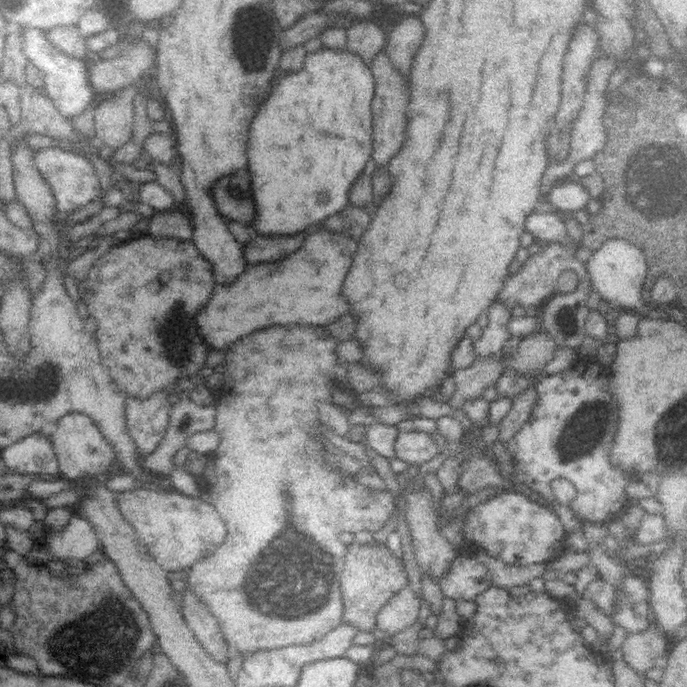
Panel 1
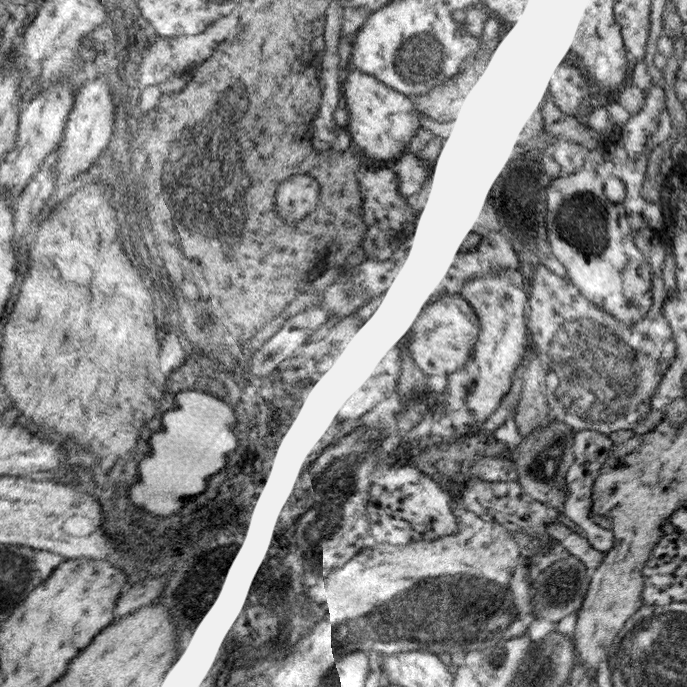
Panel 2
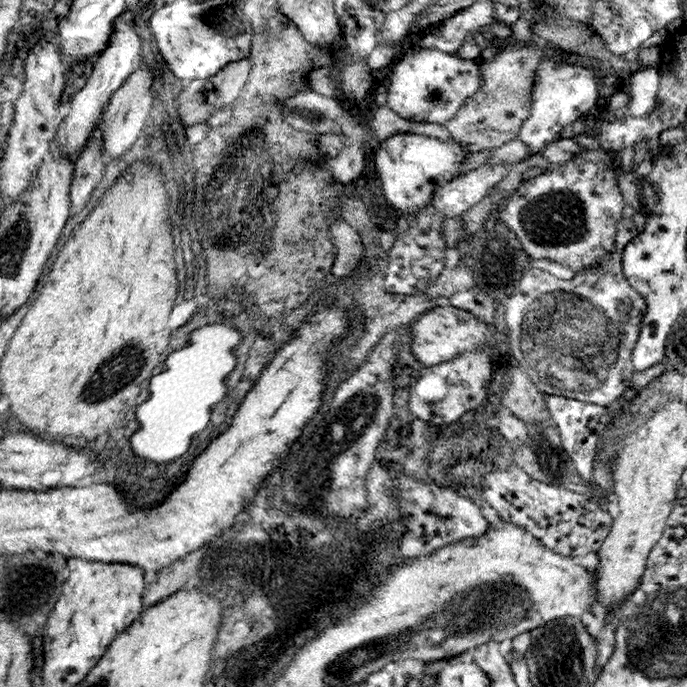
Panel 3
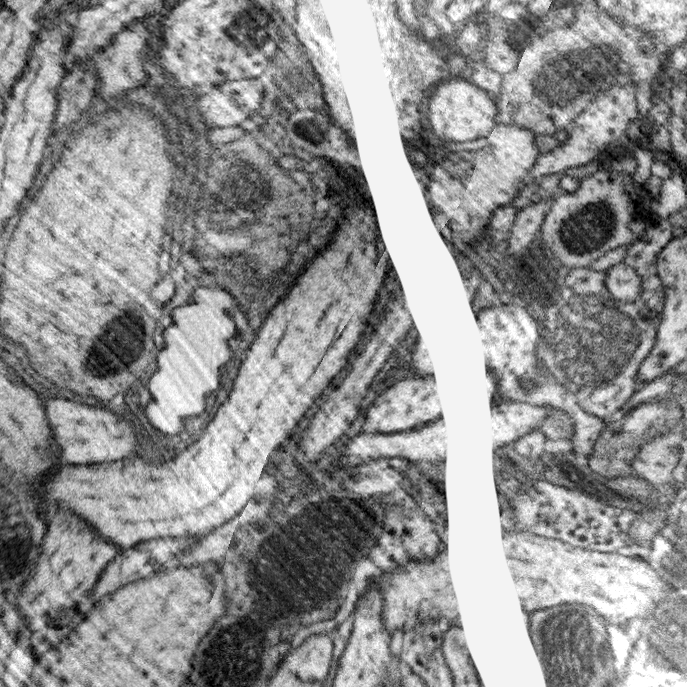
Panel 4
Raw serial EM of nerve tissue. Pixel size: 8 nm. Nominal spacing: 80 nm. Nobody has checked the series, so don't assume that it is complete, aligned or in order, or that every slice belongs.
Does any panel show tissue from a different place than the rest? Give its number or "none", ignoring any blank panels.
1

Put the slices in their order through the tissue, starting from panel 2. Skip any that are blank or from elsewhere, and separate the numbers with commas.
2, 3, 4

